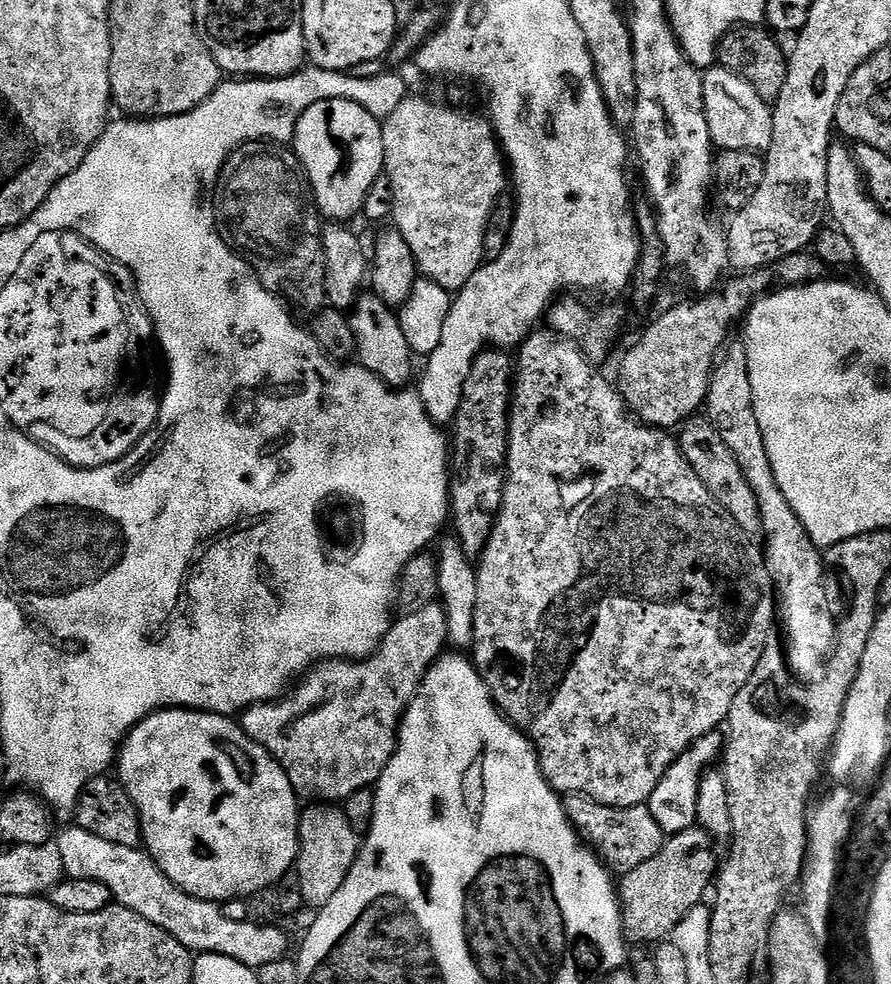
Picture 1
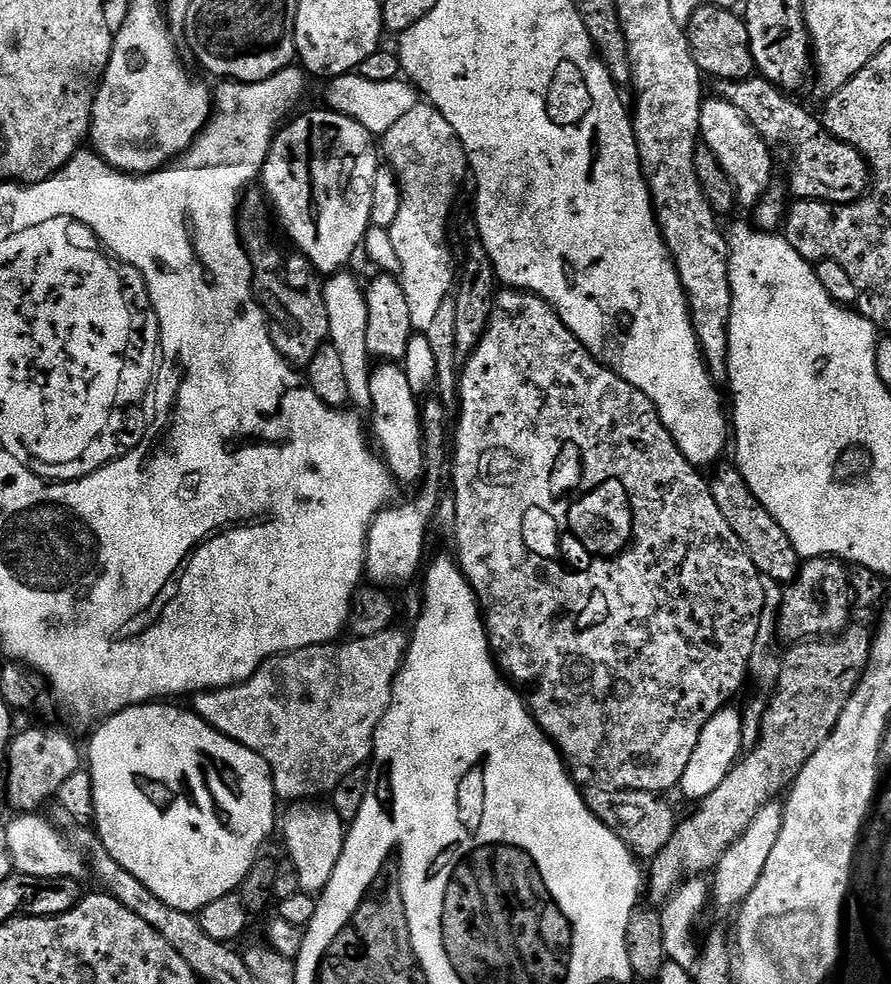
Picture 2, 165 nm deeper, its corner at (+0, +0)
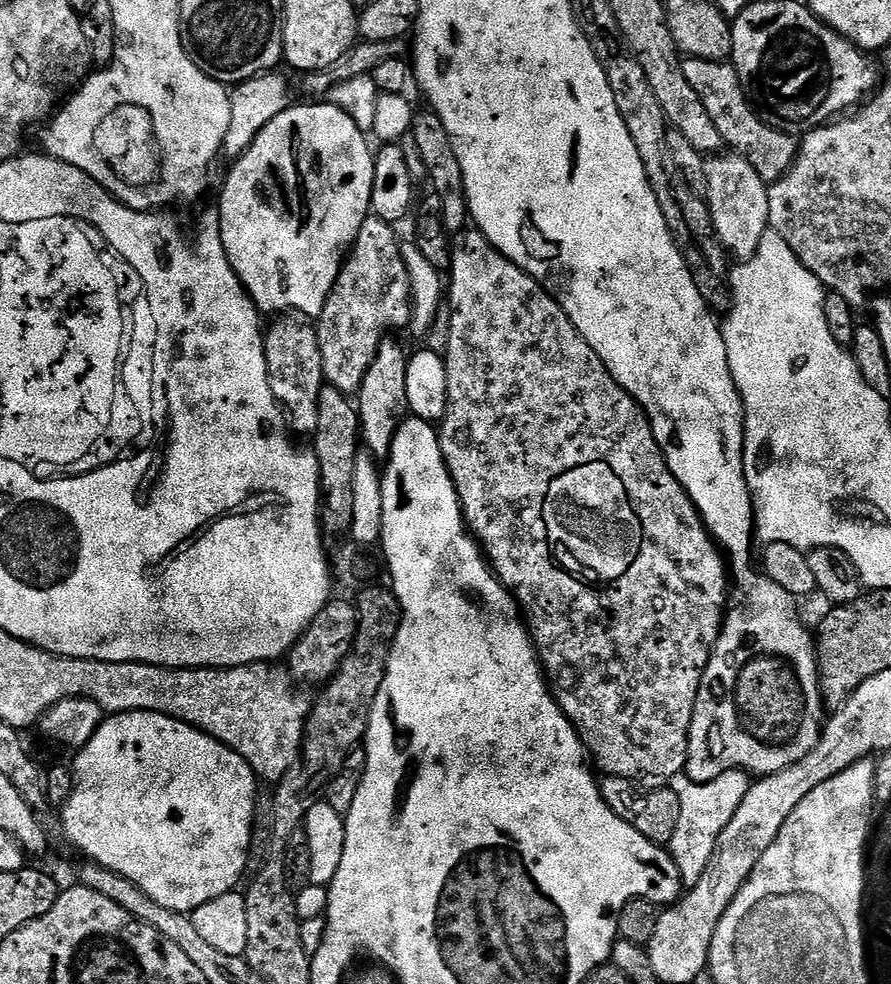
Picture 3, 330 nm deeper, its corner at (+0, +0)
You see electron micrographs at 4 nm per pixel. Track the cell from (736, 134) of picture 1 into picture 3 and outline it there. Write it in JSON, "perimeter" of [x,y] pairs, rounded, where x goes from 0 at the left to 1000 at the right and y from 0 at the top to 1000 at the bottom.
{"perimeter":[[[825,157],[813,158],[800,158],[790,172],[795,182],[792,192],[795,215],[799,218],[801,234],[814,253],[827,265],[840,264],[851,254],[851,246],[855,246],[855,238],[864,234],[862,231],[864,217],[862,188],[855,181],[851,181],[851,173],[846,173],[842,165],[837,165]]]}

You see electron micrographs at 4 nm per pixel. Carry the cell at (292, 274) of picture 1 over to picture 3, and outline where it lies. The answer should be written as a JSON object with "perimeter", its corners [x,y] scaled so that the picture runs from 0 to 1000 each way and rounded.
{"perimeter":[[[340,324],[311,325],[314,326],[305,334],[296,337],[296,359],[303,396],[308,396],[308,404],[325,424],[327,438],[349,444],[357,433],[357,400],[361,400],[361,396],[366,393],[357,339],[354,332]]]}

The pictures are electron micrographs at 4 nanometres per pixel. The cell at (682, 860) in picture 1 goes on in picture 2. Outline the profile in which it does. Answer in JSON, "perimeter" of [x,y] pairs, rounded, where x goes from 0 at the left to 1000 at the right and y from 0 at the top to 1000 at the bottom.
{"perimeter":[[[956,632],[937,646],[900,650],[890,653],[886,658],[889,660],[879,664],[877,688],[873,689],[870,702],[861,708],[862,720],[855,730],[854,752],[844,764],[822,777],[815,791],[810,791],[810,799],[806,799],[806,803],[797,803],[797,807],[792,807],[792,811],[780,818],[781,826],[778,829],[772,829],[769,833],[767,830],[760,836],[752,856],[747,856],[743,865],[730,875],[728,882],[732,883],[728,886],[726,883],[725,886],[726,910],[728,907],[734,914],[741,915],[740,917],[749,917],[768,895],[793,888],[792,886],[798,887],[810,868],[815,868],[817,861],[837,846],[837,839],[846,835],[846,827],[851,827],[855,819],[870,814],[875,804],[879,806],[888,802],[889,794],[898,786],[900,778],[905,778],[905,774],[914,770],[918,758],[923,758],[923,754],[932,750],[936,738],[941,738],[941,730],[945,730],[949,713],[954,713],[958,701],[974,680],[980,645],[978,637],[969,638],[967,635]]]}

